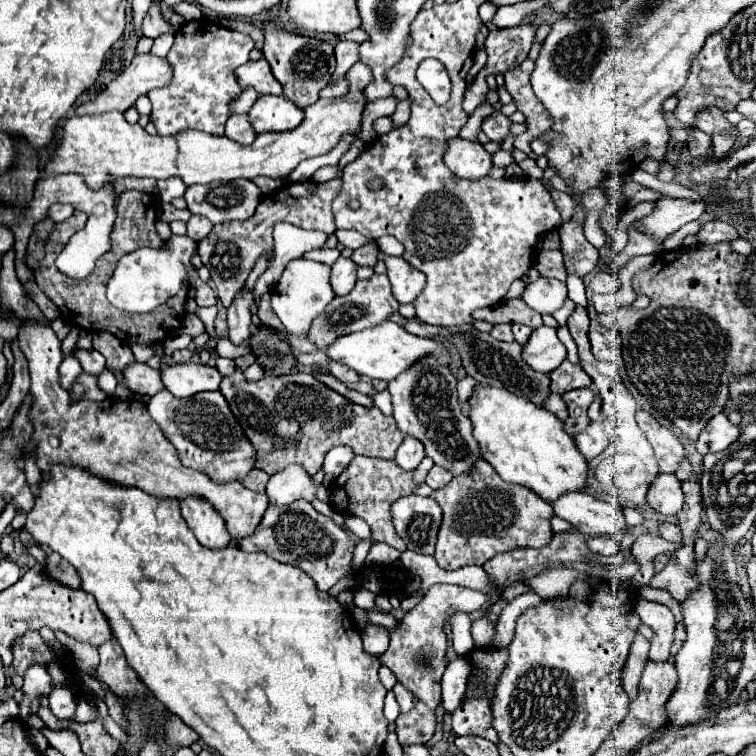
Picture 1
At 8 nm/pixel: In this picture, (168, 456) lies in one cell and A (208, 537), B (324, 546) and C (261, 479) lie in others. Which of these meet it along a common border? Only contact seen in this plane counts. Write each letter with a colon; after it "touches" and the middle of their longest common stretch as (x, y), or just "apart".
A: touches (213, 509)
B: touches (254, 529)
C: touches (252, 490)

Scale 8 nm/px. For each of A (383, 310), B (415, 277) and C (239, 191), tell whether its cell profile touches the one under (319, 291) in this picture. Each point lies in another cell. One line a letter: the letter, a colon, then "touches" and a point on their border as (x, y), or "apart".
A: touches (312, 323)
B: apart
C: apart

